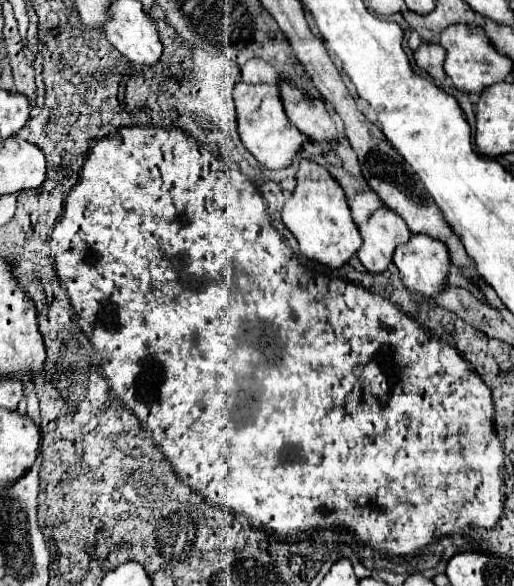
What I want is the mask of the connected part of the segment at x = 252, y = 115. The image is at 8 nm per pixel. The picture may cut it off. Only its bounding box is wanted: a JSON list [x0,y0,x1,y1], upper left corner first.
[235,83,309,169]

